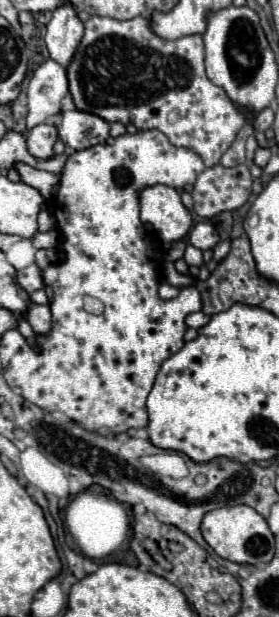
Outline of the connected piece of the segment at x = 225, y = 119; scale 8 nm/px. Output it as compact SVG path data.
M90 17L86 23L80 47L68 67L70 93L80 111L94 113L108 123L134 123L136 129L158 129L176 147L186 147L198 153L206 167L214 167L224 151L232 145L238 131L246 123L242 113L204 73L204 41L202 35L188 35L176 41L168 41L152 33L150 21L134 17L118 21L112 17Z

